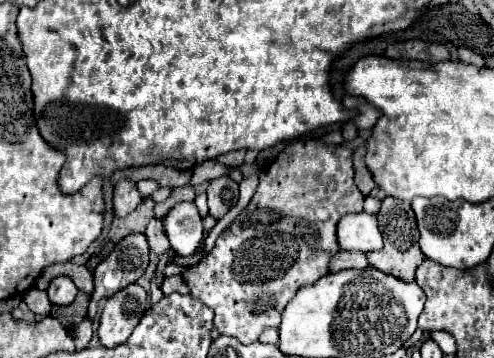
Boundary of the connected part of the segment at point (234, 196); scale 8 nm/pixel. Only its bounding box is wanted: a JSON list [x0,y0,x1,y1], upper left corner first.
[208,176,238,218]

